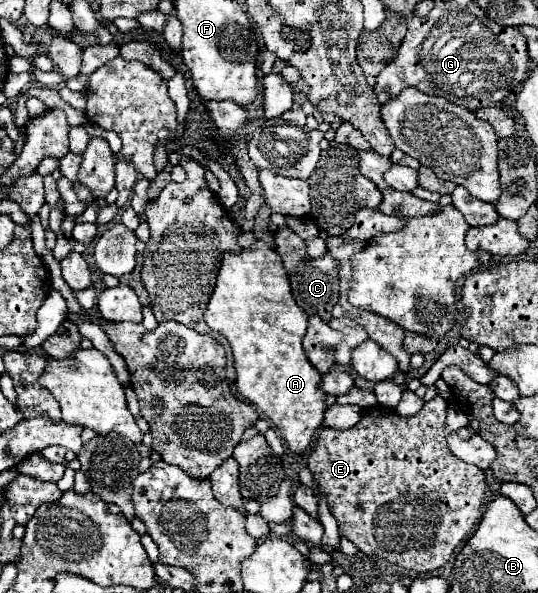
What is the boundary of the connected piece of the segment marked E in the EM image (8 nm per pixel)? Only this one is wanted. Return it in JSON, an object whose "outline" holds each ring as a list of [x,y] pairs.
{"outline":[[[435,397],[425,403],[415,417],[397,417],[393,409],[375,405],[363,409],[359,423],[351,429],[319,429],[317,443],[307,457],[307,467],[313,473],[317,491],[327,497],[327,505],[339,523],[339,533],[353,541],[359,551],[379,555],[417,573],[433,573],[445,565],[455,547],[467,541],[477,529],[483,517],[485,475],[475,465],[467,465],[453,457],[447,449],[445,413],[447,401]]]}

